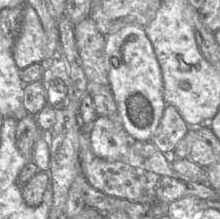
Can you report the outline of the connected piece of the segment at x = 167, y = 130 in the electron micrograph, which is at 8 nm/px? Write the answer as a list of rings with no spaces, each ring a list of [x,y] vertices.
[[[167,105],[160,124],[150,141],[161,152],[169,156],[190,128],[177,109],[173,105]]]

